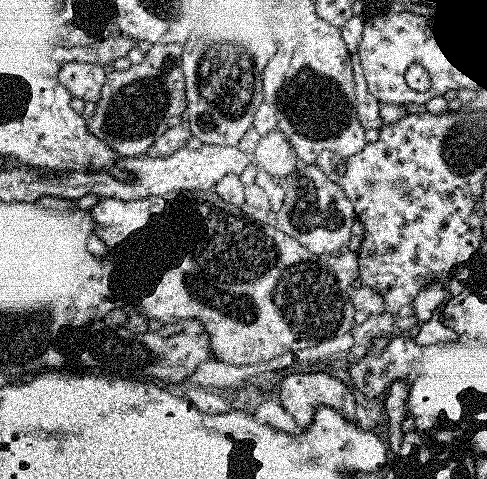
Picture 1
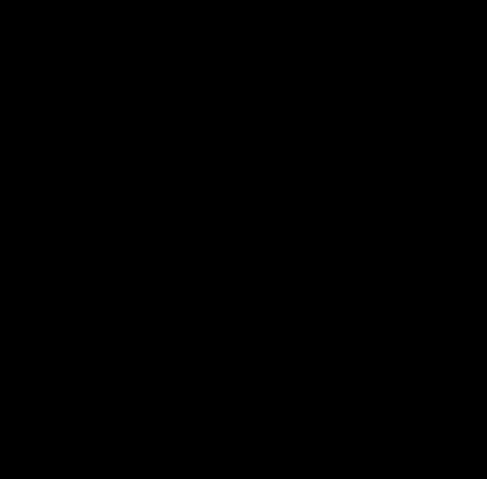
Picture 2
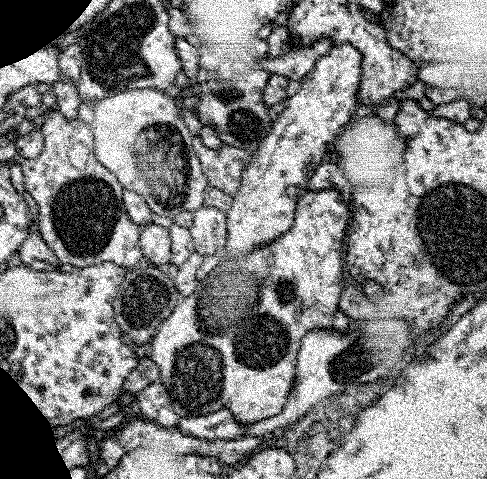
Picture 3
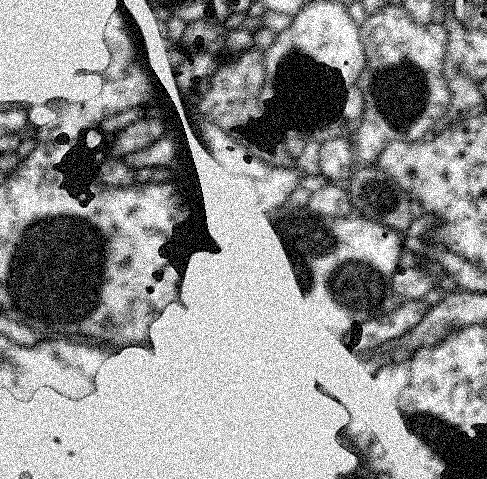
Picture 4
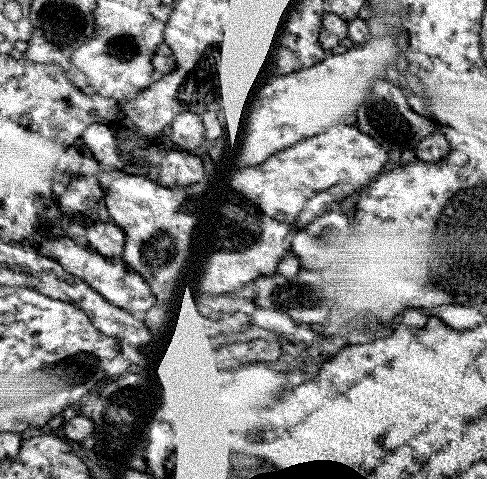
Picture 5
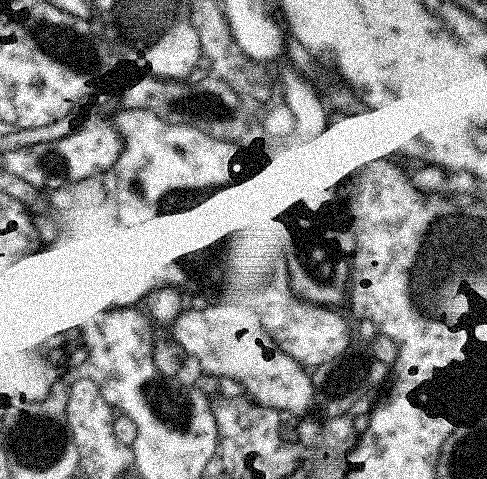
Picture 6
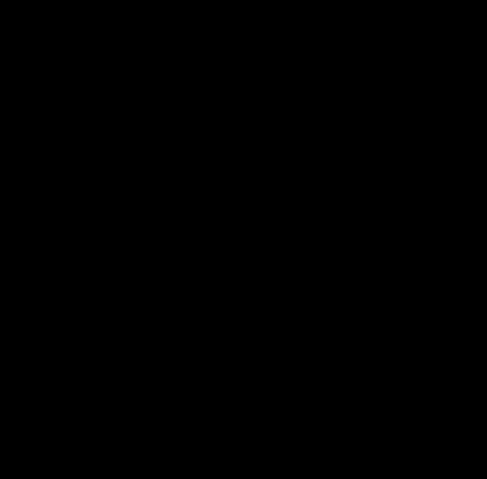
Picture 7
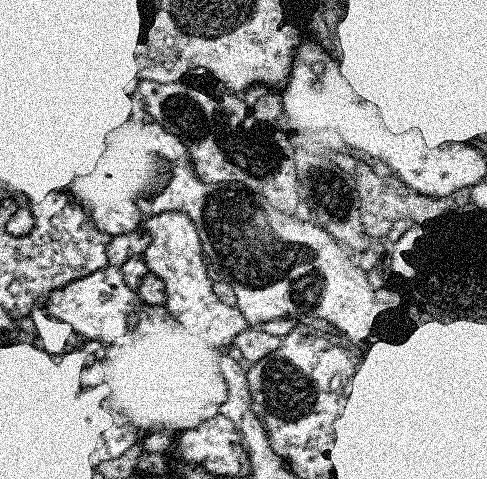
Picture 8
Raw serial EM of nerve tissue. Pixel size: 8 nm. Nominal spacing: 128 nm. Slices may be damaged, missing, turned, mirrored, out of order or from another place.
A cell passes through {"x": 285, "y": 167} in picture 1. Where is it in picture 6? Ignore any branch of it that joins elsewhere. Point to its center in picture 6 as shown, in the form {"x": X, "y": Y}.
{"x": 169, "y": 355}

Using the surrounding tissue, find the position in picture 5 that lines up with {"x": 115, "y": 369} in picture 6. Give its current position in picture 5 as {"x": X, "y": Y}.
{"x": 131, "y": 114}

